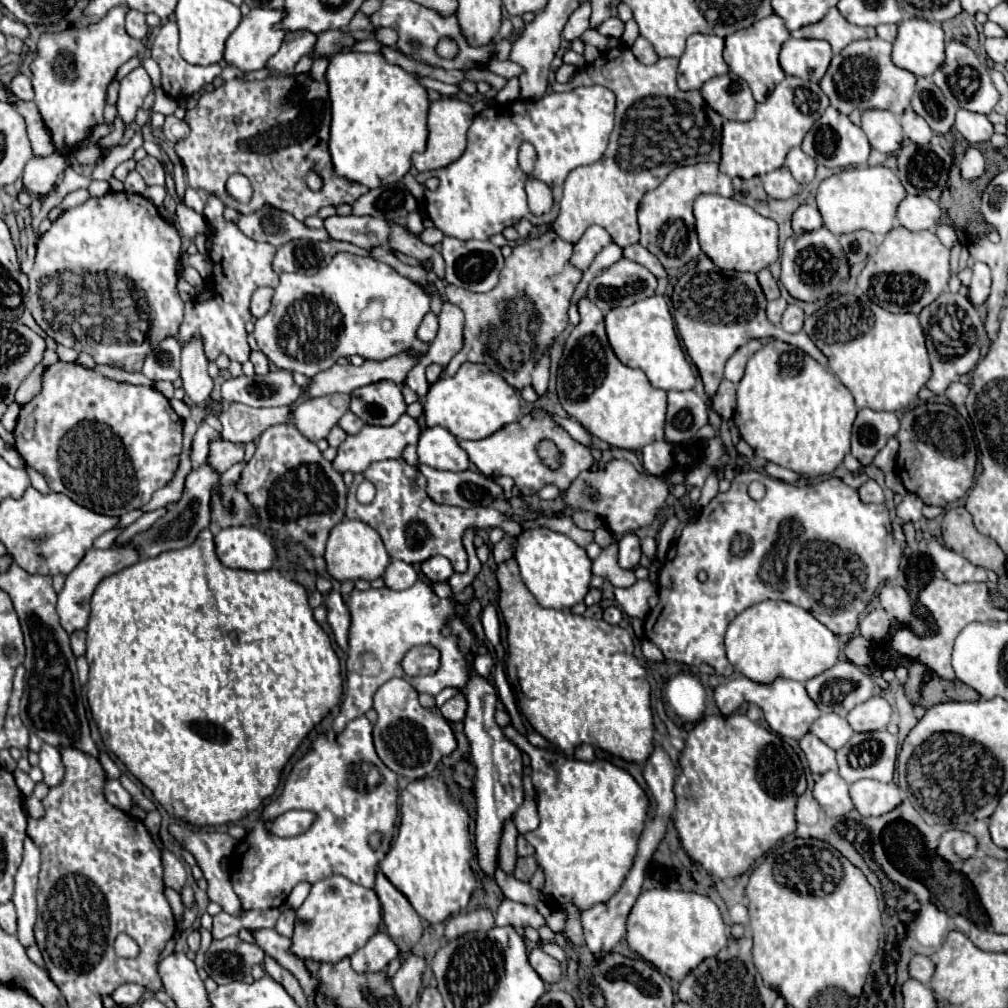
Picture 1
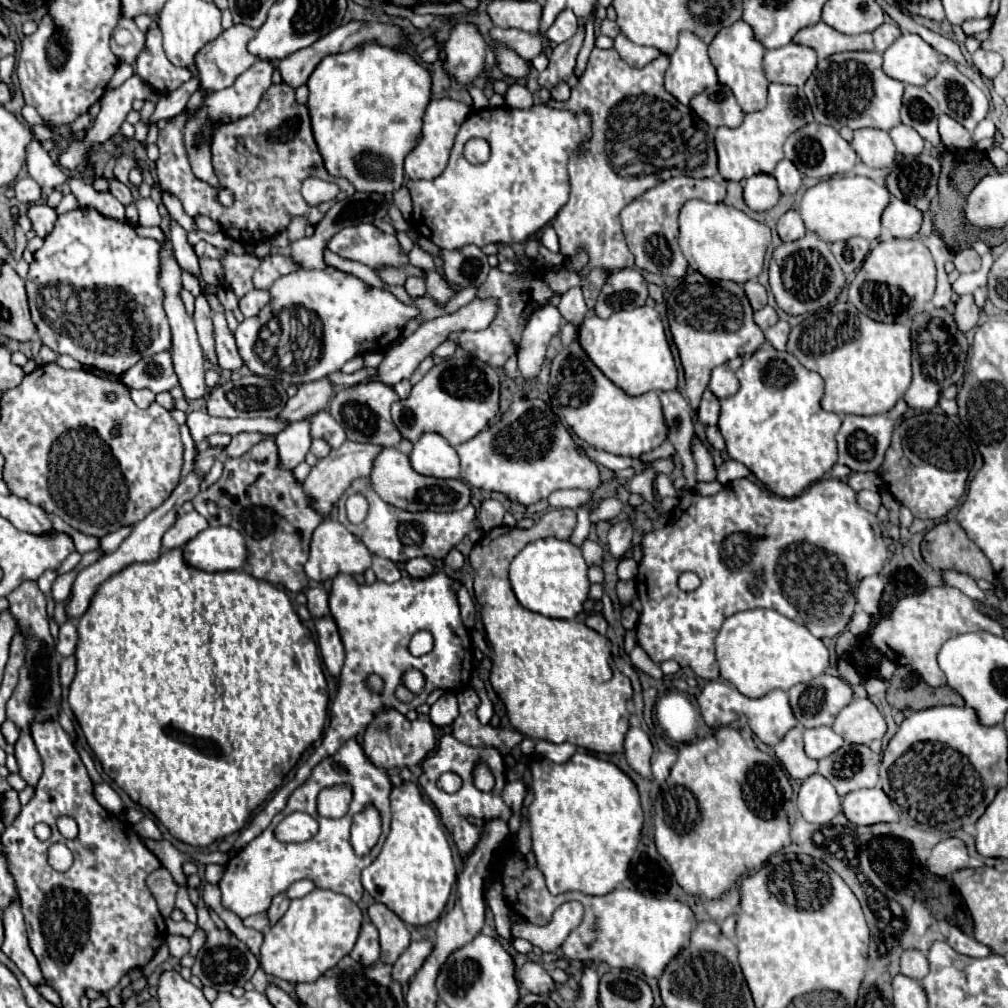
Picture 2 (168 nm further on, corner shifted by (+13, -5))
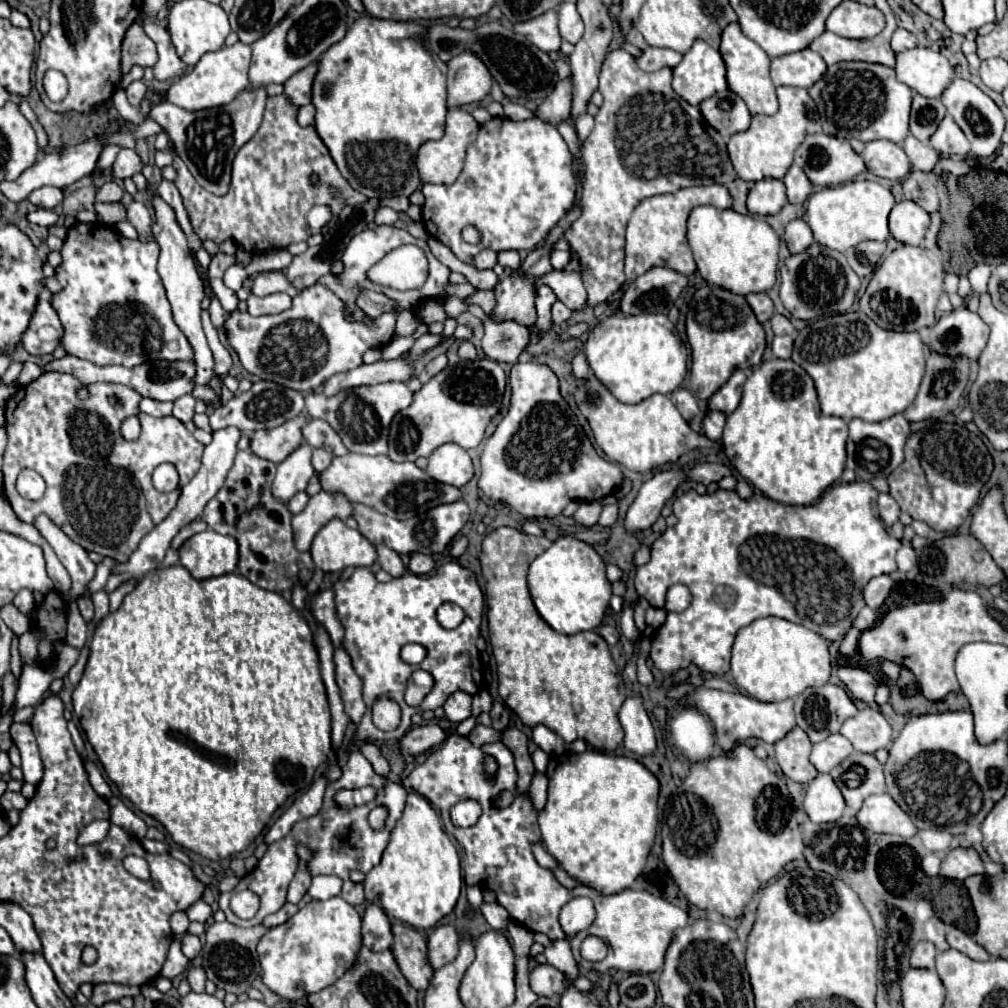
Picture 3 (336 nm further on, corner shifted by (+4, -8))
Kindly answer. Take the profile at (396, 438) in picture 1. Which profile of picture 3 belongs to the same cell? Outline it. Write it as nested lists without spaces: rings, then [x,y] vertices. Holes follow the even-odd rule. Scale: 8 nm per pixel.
[[[320,491],[310,497],[304,511],[292,517],[292,529],[294,529],[294,543],[300,551],[310,549],[310,543],[314,535],[334,517],[346,519],[352,515],[352,503],[348,499],[342,499],[342,495],[326,495],[326,491]]]

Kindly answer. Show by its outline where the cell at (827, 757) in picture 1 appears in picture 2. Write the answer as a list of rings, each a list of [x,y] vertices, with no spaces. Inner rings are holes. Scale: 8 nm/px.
[[[795,726],[791,728],[775,746],[773,746],[777,758],[785,766],[791,778],[795,780],[805,780],[811,774],[817,772],[817,762],[809,760],[803,750],[803,728]]]

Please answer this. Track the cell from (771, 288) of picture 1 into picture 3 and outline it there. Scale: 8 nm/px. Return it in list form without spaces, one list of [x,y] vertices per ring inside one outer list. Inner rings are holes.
[[[750,293],[750,295],[746,295],[746,301],[754,309],[754,313],[756,313],[756,317],[758,317],[760,323],[766,323],[772,317],[774,303],[768,297],[768,293]]]

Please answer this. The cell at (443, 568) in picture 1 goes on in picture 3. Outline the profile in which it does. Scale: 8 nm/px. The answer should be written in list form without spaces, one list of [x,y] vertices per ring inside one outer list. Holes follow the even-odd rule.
[[[416,553],[416,555],[412,555],[408,569],[410,569],[412,573],[416,573],[416,575],[428,575],[428,573],[434,569],[434,559],[432,559],[430,555]]]

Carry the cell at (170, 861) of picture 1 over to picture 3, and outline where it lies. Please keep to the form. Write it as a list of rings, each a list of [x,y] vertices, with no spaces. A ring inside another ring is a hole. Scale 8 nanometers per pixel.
[[[176,911],[176,913],[170,917],[170,927],[172,927],[174,933],[186,933],[188,925],[190,925],[190,921],[188,921],[188,917],[186,917],[184,911]]]

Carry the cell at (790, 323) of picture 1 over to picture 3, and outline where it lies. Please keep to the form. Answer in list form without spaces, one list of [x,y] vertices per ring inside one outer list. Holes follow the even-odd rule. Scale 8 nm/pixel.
[[[780,335],[780,337],[774,337],[774,341],[772,341],[772,353],[774,353],[774,357],[780,357],[780,359],[790,359],[792,345],[794,345],[794,339],[792,339],[790,335]]]

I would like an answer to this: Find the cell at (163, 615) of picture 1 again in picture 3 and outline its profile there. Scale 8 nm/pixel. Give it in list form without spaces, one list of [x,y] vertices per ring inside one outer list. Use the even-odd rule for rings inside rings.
[[[182,565],[148,573],[142,581],[138,581],[134,591],[124,597],[118,611],[112,611],[96,623],[90,641],[90,657],[82,681],[72,693],[72,705],[74,715],[78,717],[100,763],[104,765],[106,775],[118,785],[120,793],[128,797],[142,813],[158,819],[178,845],[214,861],[244,851],[267,826],[272,813],[290,795],[312,783],[318,765],[322,765],[332,751],[330,705],[326,703],[326,687],[320,675],[320,659],[308,623],[300,619],[300,615],[282,595],[274,591],[262,591],[262,587],[254,587],[254,583],[238,573],[210,577],[206,581],[192,579],[192,575]],[[190,741],[198,745],[198,749],[204,747],[208,751],[180,751],[180,743],[188,745]]]

